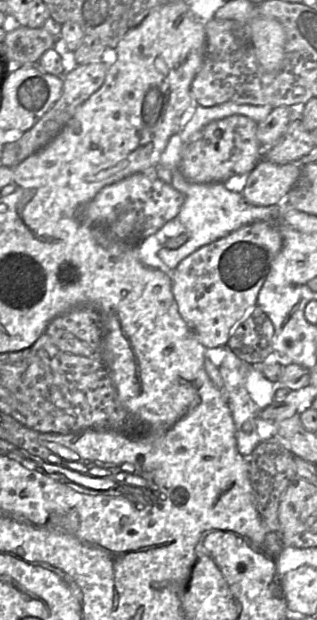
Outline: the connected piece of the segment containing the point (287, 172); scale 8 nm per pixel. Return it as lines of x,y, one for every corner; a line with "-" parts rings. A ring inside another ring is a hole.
261,159
248,174
241,194
248,203
255,206
279,204
297,182
301,167
294,164
280,165

